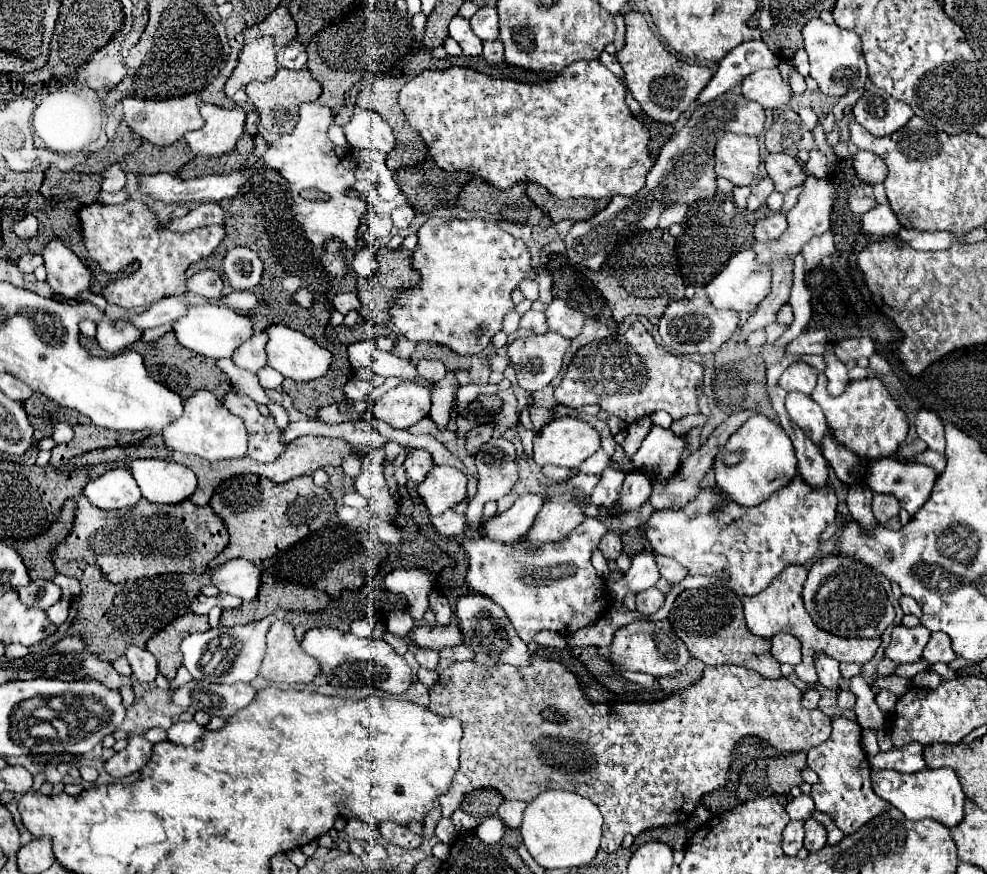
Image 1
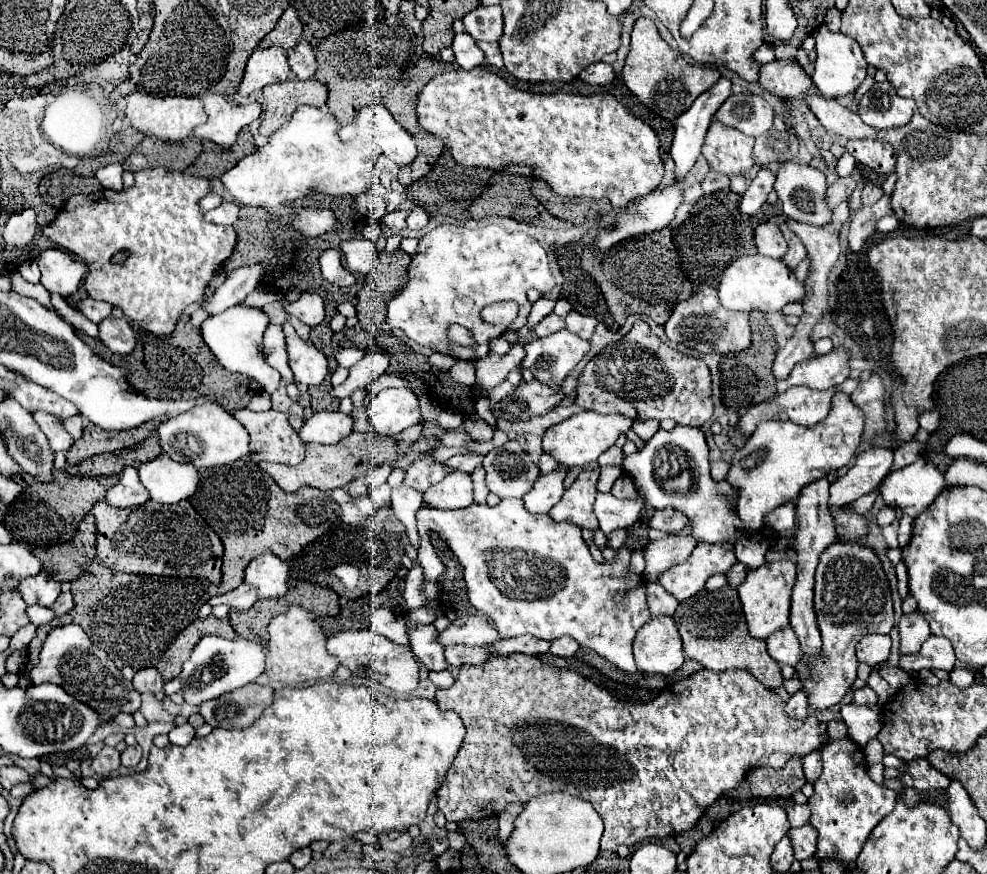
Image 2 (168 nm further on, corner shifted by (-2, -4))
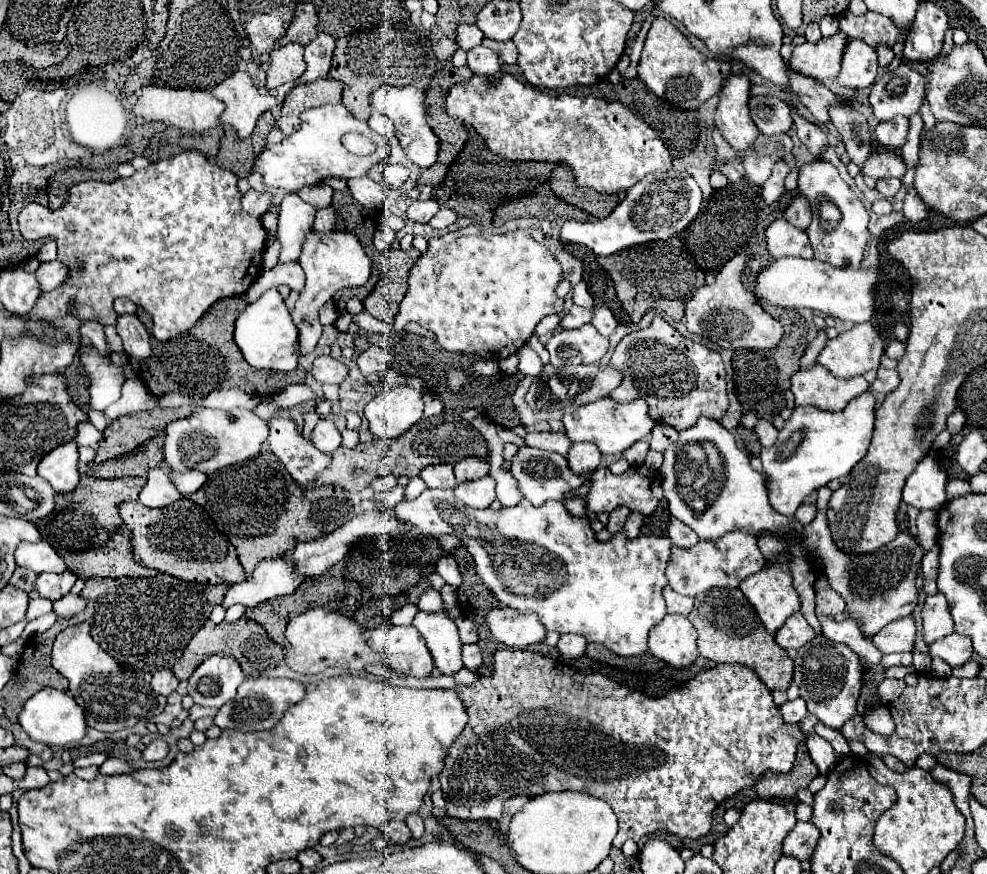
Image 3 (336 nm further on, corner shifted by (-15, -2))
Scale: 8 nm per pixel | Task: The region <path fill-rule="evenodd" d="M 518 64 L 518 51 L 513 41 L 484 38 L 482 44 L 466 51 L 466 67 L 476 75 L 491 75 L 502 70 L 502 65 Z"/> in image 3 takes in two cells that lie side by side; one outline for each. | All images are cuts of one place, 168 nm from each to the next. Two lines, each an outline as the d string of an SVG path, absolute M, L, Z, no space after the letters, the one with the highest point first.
M484 38L482 41L484 47L492 49L499 56L501 65L513 65L513 67L518 64L518 51L516 49L515 43L513 41L495 41L492 39Z
M483 44L466 51L466 67L476 75L491 75L502 70L499 56Z

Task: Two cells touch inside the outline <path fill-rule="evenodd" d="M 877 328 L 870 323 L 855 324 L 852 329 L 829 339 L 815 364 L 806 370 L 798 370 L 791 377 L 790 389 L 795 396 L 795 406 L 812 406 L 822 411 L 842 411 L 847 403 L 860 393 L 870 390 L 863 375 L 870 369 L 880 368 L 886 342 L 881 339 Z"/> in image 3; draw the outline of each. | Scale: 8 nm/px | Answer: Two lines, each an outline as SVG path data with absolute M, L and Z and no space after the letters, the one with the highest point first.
M871 322L855 324L852 329L841 332L835 339L829 339L823 351L815 359L815 364L822 365L838 379L863 376L870 369L880 368L879 361L886 349L886 342L881 338L877 328Z
M822 365L798 370L791 377L795 406L812 406L822 411L842 411L860 393L870 390L863 376L838 379Z

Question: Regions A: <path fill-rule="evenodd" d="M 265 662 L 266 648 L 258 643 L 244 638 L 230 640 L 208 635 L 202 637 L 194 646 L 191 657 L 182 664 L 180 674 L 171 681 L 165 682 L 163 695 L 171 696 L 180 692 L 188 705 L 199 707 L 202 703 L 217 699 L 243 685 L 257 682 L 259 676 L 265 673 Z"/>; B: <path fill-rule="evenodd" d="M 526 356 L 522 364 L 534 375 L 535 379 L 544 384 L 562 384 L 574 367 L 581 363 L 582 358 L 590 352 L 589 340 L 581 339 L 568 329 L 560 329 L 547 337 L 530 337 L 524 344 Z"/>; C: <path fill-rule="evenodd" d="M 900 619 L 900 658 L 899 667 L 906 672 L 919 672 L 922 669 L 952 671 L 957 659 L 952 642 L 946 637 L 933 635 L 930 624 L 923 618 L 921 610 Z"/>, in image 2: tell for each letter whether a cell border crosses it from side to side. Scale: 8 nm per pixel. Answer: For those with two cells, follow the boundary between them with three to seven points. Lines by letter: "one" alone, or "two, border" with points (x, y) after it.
A: one
B: one
C: two, border (932, 635), (915, 653), (903, 654)

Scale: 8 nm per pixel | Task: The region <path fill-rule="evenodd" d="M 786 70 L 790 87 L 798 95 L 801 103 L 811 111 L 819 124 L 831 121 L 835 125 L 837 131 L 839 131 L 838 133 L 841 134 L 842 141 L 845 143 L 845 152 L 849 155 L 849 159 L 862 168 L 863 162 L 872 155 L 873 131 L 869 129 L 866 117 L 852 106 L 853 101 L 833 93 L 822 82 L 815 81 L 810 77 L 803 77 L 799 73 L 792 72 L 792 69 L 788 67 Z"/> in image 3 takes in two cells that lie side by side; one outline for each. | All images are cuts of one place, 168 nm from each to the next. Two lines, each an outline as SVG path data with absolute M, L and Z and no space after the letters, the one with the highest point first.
M788 67L786 70L792 91L798 95L801 103L811 111L819 124L831 121L829 115L831 106L844 106L842 97L827 89L822 82L803 77Z
M842 98L844 106L831 106L829 115L841 139L845 143L845 152L852 163L862 168L872 155L873 131L868 126L866 117L853 106L853 101Z

